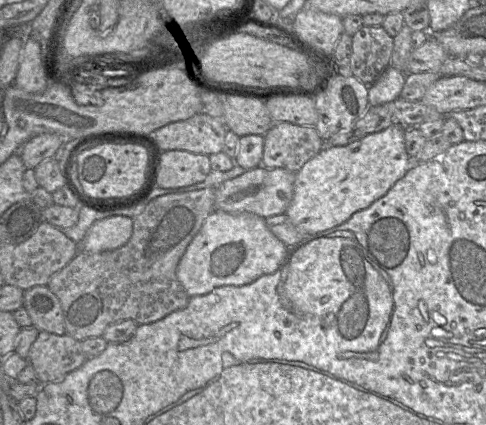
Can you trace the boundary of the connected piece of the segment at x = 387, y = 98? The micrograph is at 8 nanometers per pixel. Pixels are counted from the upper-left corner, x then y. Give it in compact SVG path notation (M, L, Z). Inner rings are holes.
M389 65L375 82L368 85L369 105L384 105L400 98L405 80L404 73Z

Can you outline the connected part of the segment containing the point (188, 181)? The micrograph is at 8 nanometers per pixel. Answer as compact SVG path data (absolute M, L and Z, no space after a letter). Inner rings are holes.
M182 150L163 151L156 184L159 188L180 188L203 182L211 173L210 156Z

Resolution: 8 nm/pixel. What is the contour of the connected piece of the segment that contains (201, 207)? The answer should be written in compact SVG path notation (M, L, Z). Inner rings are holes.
M216 187L205 188L185 193L167 194L153 199L147 204L144 211L135 219L133 219L133 232L127 244L116 250L105 251L101 253L88 253L85 251L79 251L68 265L56 272L50 278L47 287L60 300L64 316L66 334L81 342L87 338L101 337L107 327L114 325L120 321L131 319L134 320L138 325L150 324L186 306L189 302L190 297L186 293L182 284L179 282L176 275L176 270L179 261L184 255L188 245L198 234L206 218L215 211L215 188Z

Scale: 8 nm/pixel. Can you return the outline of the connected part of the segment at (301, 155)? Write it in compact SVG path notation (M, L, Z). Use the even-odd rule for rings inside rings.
M273 123L264 135L262 165L297 173L325 146L314 126Z

